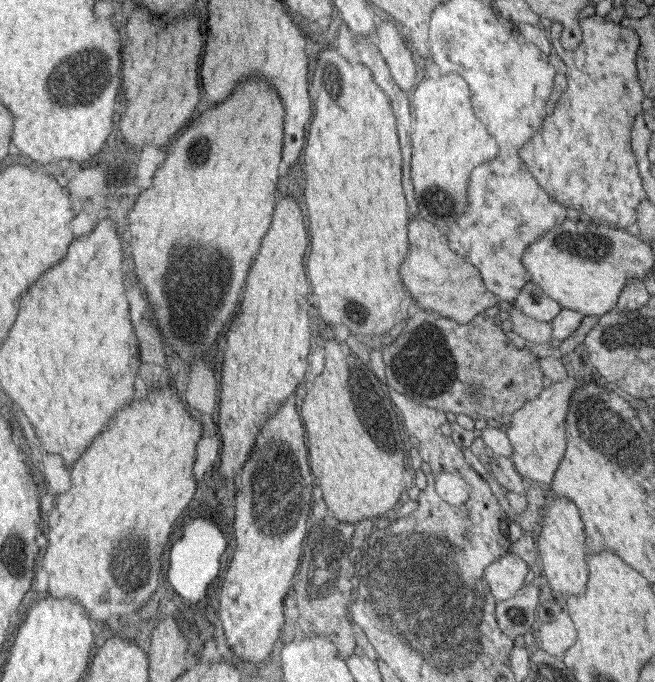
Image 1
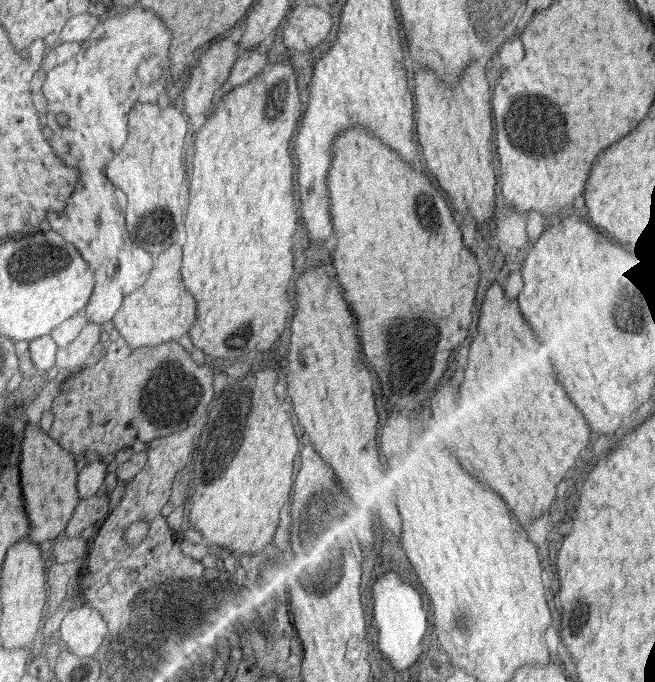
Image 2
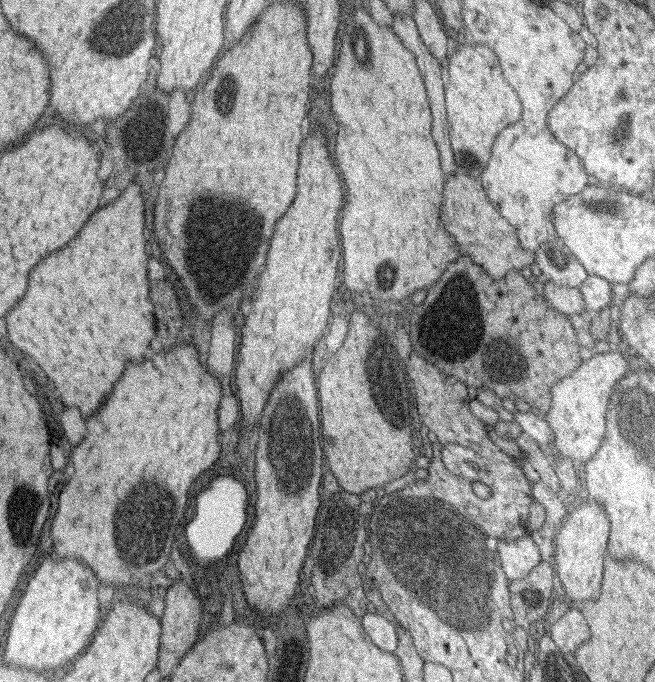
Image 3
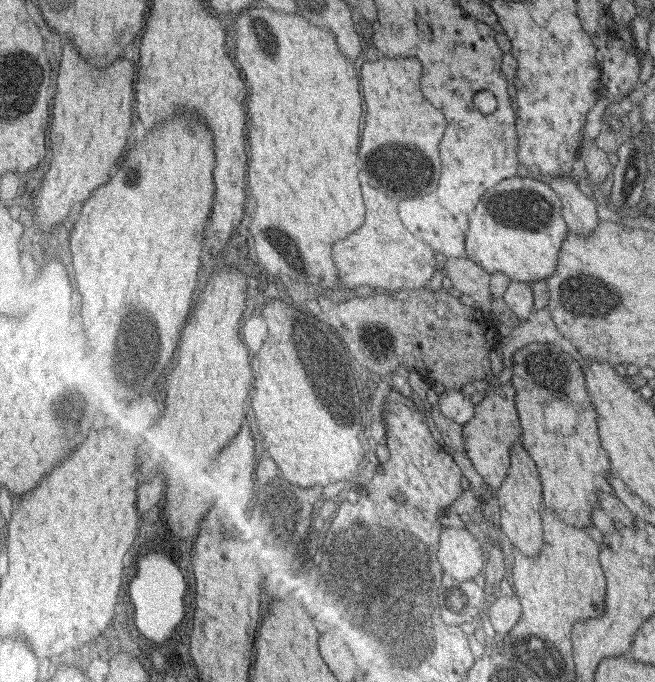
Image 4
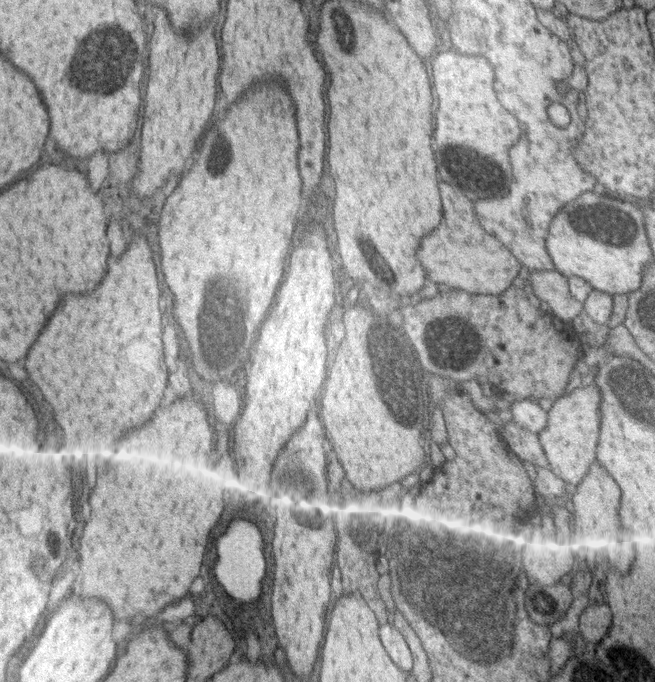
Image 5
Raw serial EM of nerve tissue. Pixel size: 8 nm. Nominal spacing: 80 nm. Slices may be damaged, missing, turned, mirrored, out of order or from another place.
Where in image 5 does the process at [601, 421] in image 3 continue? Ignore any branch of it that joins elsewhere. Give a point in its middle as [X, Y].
[571, 442]

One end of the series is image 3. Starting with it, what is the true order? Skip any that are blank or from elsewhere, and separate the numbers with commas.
3, 1, 2, 5, 4

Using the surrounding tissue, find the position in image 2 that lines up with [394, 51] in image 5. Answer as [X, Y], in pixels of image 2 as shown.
[224, 111]

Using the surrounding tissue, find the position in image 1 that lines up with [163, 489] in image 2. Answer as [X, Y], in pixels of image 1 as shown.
[430, 454]

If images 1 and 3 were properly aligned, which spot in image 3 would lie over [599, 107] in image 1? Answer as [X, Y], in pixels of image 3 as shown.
[628, 82]

